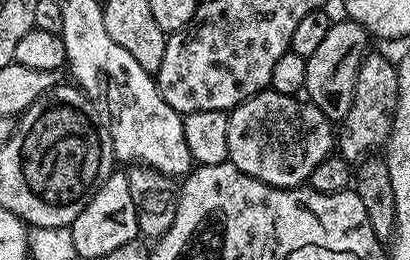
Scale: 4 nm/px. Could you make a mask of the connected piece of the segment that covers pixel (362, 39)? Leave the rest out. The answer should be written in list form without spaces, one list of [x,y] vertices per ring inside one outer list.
[[[342,18],[342,21],[331,23],[327,36],[312,50],[312,54],[306,57],[306,86],[304,89],[309,103],[314,104],[321,110],[332,122],[342,122],[353,106],[353,92],[356,90],[357,75],[360,74],[360,68],[365,62],[369,44],[372,43],[372,37],[366,29],[358,25],[354,20]]]

